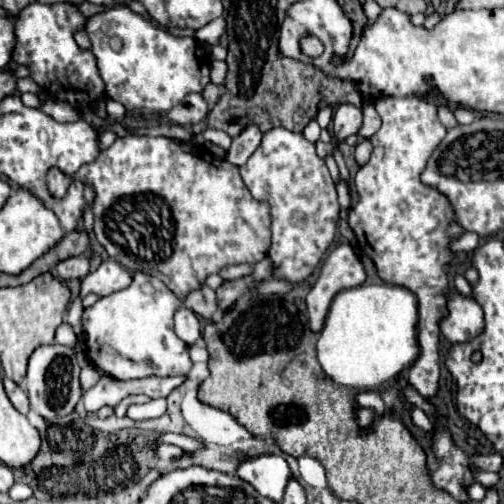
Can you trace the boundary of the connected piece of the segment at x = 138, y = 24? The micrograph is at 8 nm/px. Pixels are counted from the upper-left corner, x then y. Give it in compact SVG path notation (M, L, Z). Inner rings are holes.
M117 6L117 8L111 8L103 14L97 14L97 16L91 16L87 26L85 26L85 32L89 34L91 38L91 52L95 54L97 58L97 68L99 68L99 74L105 82L105 92L111 100L117 100L121 102L127 110L139 110L143 114L147 112L167 112L169 108L173 108L175 104L179 104L187 94L193 94L193 92L201 92L211 80L209 80L209 58L207 54L199 52L199 44L195 38L177 38L177 36L171 36L155 26L151 26L143 16L131 12L127 6ZM117 36L121 38L123 46L121 50L113 50L109 40Z

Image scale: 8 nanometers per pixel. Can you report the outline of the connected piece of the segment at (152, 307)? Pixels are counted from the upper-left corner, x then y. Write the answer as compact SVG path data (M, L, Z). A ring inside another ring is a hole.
M137 272L129 288L103 296L83 310L81 324L87 358L117 380L185 376L191 370L191 358L187 344L173 330L173 316L181 306L183 302L159 278Z

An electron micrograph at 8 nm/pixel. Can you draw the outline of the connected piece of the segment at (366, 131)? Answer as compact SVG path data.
M363 106L363 126L359 130L359 136L363 138L371 138L377 130L379 130L381 122L379 122L379 114L373 106Z

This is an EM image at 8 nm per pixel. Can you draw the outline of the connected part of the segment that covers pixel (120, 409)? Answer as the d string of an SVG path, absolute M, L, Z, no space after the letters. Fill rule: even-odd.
M131 395L127 398L123 399L115 408L114 413L118 417L124 417L126 416L126 410L131 404L134 403L145 403L150 401L151 399L148 396L145 395Z

